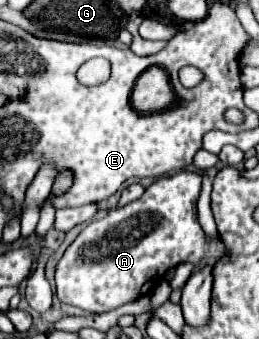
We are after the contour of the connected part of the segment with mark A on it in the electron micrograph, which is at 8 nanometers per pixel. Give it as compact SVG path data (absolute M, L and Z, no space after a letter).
M179 171L175 175L159 177L151 187L145 189L145 193L137 201L121 209L109 211L109 215L101 221L89 223L89 227L79 233L79 237L69 245L69 249L57 263L57 297L63 303L75 305L87 313L107 313L129 301L135 301L137 297L141 297L141 293L147 295L163 281L163 275L179 263L189 261L197 265L201 259L215 261L223 257L225 247L221 239L207 241L197 219L197 199L201 193L201 181L203 175L195 171Z

